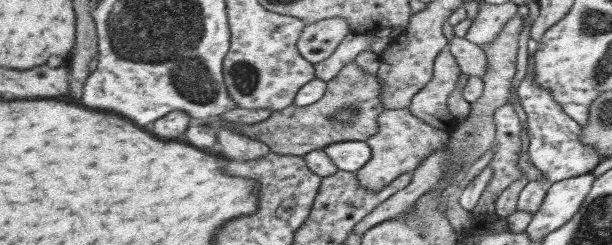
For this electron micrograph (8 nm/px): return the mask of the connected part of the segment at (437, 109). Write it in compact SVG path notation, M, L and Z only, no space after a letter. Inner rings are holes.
M445 48L439 51L432 64L429 82L411 97L407 107L409 113L428 126L448 133L452 131L457 120L449 112L447 97L461 73L451 53Z

